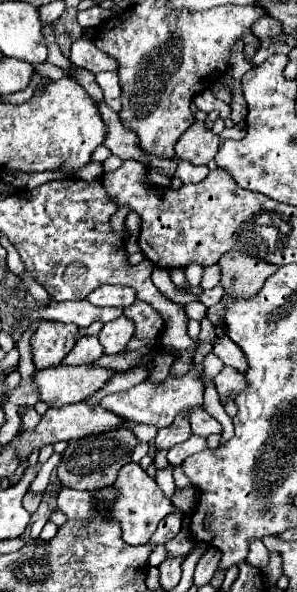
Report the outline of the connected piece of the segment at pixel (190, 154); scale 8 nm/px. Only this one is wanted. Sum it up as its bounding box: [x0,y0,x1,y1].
[175,122,219,166]

